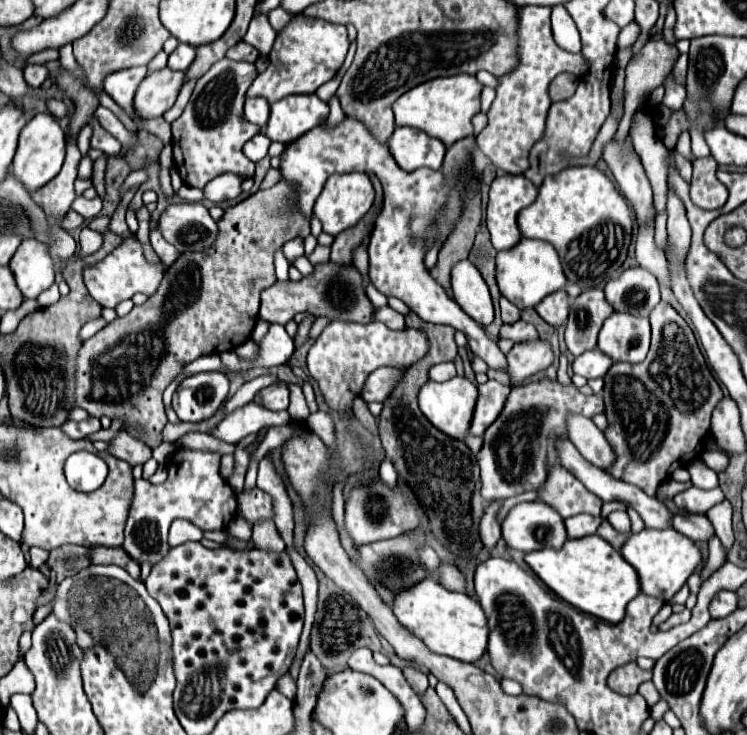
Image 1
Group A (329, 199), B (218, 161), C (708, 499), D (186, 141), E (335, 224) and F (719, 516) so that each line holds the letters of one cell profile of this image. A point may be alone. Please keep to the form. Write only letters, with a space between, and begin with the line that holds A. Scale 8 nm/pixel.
A E
B D
C
F

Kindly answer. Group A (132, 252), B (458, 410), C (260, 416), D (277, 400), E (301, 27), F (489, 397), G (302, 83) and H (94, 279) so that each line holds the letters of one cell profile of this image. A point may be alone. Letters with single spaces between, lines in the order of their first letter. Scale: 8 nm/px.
A H
B
C
D
E G
F

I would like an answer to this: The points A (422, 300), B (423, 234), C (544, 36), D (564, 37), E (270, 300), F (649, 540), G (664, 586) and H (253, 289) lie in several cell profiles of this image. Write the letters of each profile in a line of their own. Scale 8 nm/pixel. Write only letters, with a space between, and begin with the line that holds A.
A B
C
D
E
F G
H

